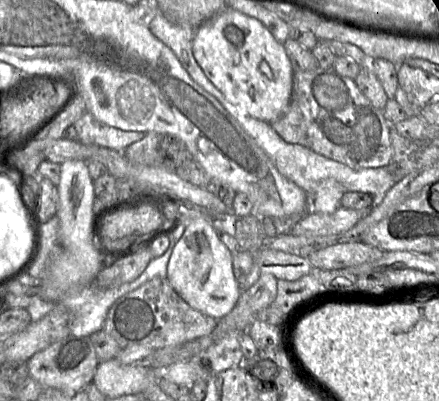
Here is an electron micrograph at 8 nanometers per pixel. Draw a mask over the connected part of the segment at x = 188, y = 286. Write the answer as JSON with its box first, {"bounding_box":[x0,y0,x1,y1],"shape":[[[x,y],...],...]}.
{"bounding_box":[166,216,242,320],"shape":[[[194,216],[187,222],[186,230],[175,245],[167,266],[166,279],[177,294],[193,309],[217,320],[228,315],[242,294],[233,272],[233,254],[218,238],[218,231],[211,224],[210,216]]]}

